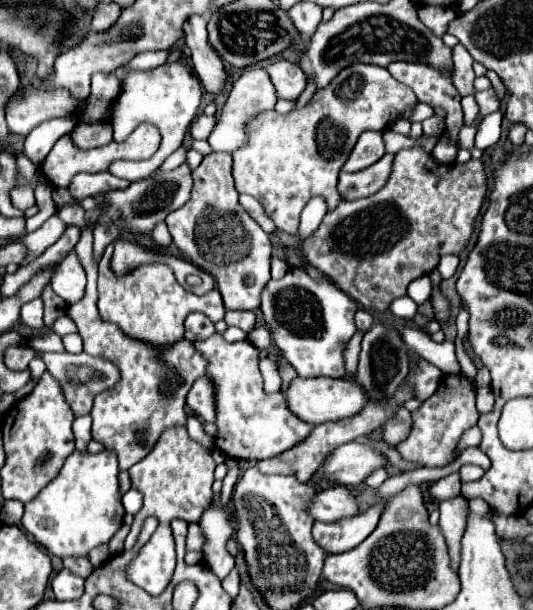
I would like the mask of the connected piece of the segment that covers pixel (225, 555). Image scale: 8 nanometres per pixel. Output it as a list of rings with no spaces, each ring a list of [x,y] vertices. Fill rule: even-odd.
[[[210,507],[200,519],[200,527],[206,535],[206,563],[218,579],[224,579],[234,567],[234,557],[226,551],[226,541],[234,533],[232,513],[226,509]]]

